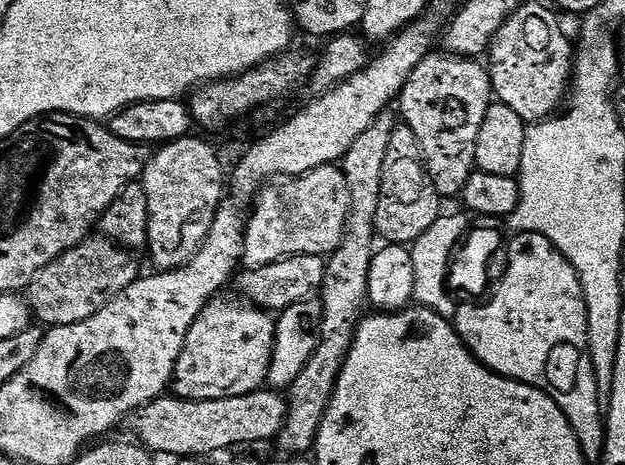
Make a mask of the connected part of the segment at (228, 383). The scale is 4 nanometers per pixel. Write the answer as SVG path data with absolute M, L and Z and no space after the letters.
M213 299L198 315L197 321L187 331L183 351L173 367L171 380L172 396L188 401L206 401L207 399L227 399L235 395L256 393L266 384L269 364L272 361L275 321L266 310L249 303L236 305L233 301Z

